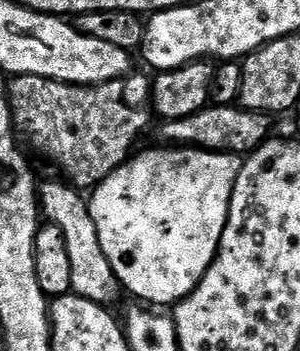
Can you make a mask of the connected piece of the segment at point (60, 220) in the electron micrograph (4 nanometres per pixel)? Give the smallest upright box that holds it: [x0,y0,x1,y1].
[38,181,118,304]

